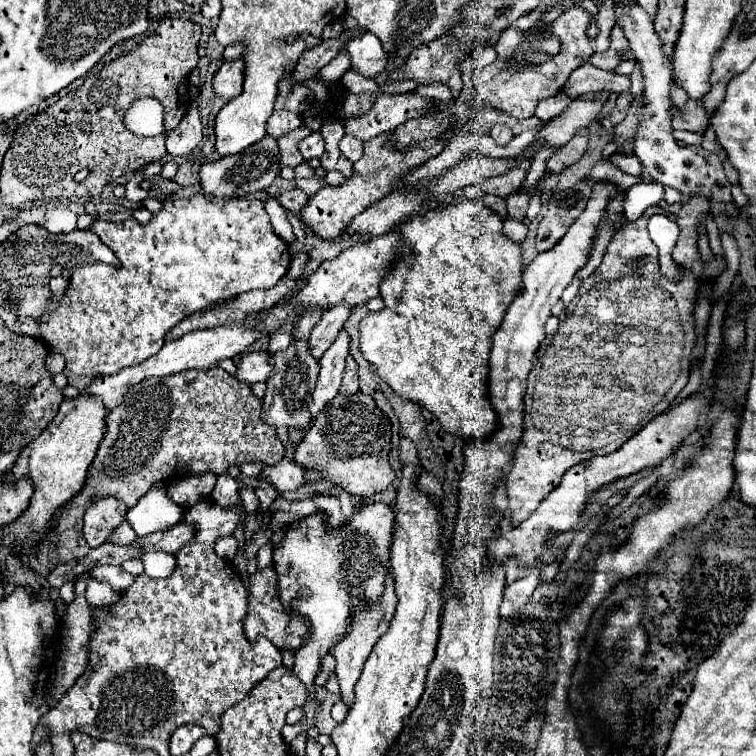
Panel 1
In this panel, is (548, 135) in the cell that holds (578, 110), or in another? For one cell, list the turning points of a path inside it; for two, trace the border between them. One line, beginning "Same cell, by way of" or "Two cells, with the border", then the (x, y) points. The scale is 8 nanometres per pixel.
Same cell, by way of (564, 127)

